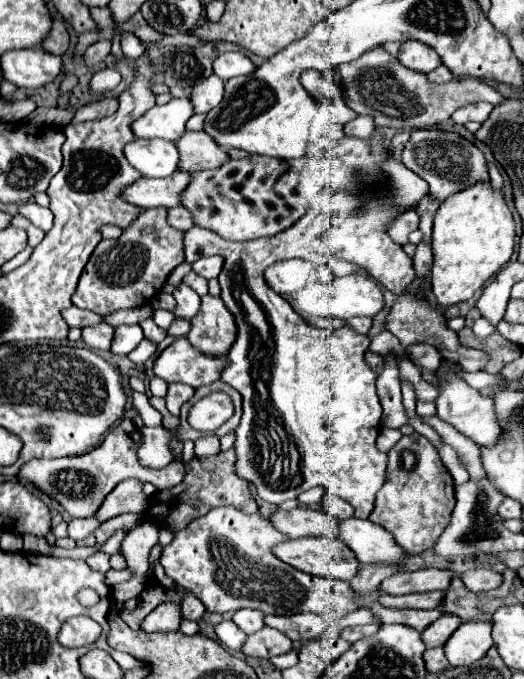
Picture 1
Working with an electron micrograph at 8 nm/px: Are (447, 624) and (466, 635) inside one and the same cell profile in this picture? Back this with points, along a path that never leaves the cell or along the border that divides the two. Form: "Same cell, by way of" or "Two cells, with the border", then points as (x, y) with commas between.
Two cells, with the border (444, 648), (447, 645), (448, 639), (450, 639), (450, 637), (452, 636), (452, 633), (455, 633), (456, 629), (459, 629), (460, 625), (463, 622)

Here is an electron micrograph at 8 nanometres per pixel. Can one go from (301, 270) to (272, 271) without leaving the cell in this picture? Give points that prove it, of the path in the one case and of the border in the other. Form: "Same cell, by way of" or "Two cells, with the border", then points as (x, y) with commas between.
Same cell, by way of (286, 270)

